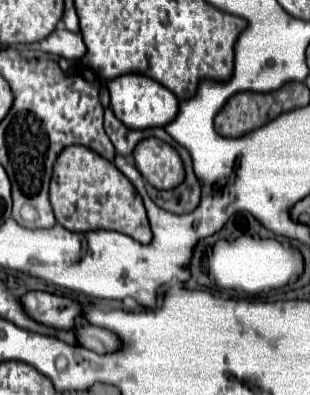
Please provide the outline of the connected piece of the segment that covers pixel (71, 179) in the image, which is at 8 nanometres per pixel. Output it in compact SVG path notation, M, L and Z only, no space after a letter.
M69 146L57 158L51 180L51 206L57 222L71 232L115 230L131 236L141 244L151 242L151 228L133 184L117 170L117 166L97 152L81 146Z

